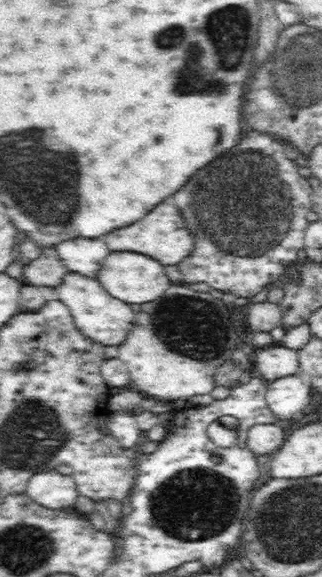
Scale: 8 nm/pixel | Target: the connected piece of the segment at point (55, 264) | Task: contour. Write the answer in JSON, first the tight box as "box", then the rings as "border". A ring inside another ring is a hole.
{"box":[20,248,67,289],"border":[[[42,248],[41,256],[22,269],[20,279],[31,286],[56,289],[67,274],[66,266],[54,248]]]}

